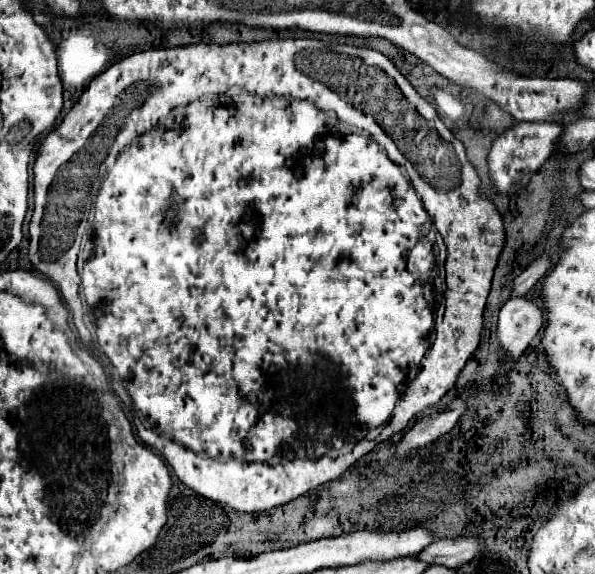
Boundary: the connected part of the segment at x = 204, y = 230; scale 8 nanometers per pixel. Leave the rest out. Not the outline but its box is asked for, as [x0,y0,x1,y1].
[29,37,505,513]

